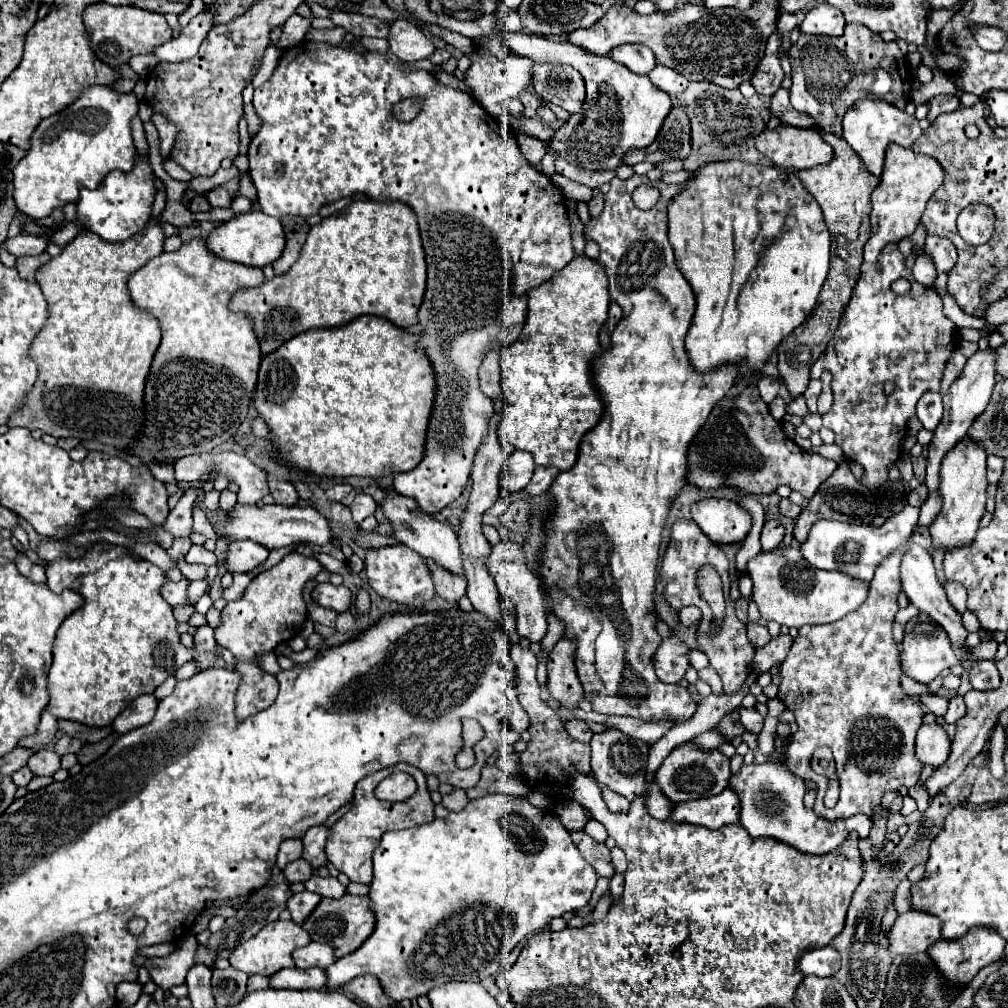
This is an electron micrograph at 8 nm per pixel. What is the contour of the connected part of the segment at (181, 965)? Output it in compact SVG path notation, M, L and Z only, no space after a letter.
M191 933L189 937L183 939L183 943L167 957L161 959L147 959L145 967L151 973L151 979L163 989L171 989L175 985L183 985L185 977L189 973L191 967L195 967L195 955L197 955L197 937L195 933Z

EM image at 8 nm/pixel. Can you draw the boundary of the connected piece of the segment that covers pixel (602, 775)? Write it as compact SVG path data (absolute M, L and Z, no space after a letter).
M609 729L601 735L593 735L591 739L591 773L595 777L595 781L599 785L605 785L607 789L627 797L627 801L635 801L637 797L645 797L645 805L649 809L649 815L655 819L669 819L675 803L669 801L659 785L655 783L655 779L651 783L647 783L647 753L649 753L649 745L645 741L633 739L633 737L625 737L623 733Z

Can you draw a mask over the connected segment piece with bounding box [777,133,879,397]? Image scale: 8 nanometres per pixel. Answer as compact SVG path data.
M823 135L825 141L833 147L835 157L829 165L813 167L813 169L803 169L799 171L799 179L803 181L805 189L815 197L823 211L823 219L827 223L827 229L833 237L833 259L829 267L829 275L821 287L817 305L809 319L801 323L795 331L791 331L781 345L777 347L777 369L779 375L783 377L789 393L793 397L801 395L809 383L809 371L813 363L819 359L819 355L825 351L827 343L833 339L841 313L847 307L851 293L857 285L859 279L859 269L863 263L863 245L869 239L869 213L871 213L871 193L879 185L879 179L869 173L859 159L859 155L843 141L841 137Z

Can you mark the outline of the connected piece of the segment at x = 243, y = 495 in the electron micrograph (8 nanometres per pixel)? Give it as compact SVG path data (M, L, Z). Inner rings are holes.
M221 451L221 453L197 453L197 455L187 455L181 461L175 461L175 477L177 483L191 483L191 481L203 481L211 479L211 475L217 477L227 477L231 483L239 485L237 491L237 503L239 505L257 505L257 501L261 501L265 495L269 495L269 483L267 483L267 473L263 469L259 469L253 461L249 461L245 455L235 453L235 451Z

